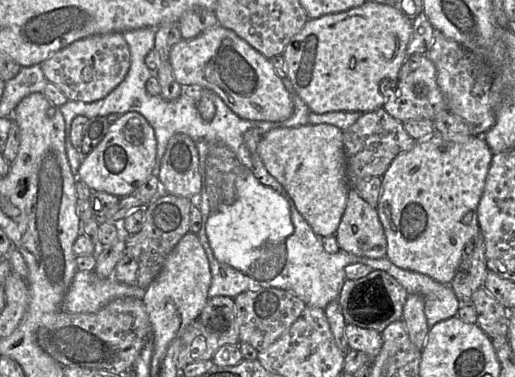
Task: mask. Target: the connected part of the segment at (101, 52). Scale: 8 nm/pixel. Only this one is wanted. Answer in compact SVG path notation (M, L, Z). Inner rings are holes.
M122 33L93 35L71 43L39 65L48 82L56 85L70 101L95 102L124 80L130 67L130 49Z

